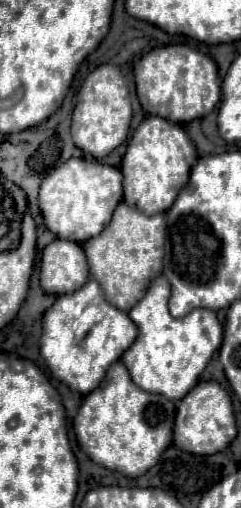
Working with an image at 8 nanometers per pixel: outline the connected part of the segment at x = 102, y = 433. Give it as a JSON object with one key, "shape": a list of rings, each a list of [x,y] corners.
{"shape":[[[113,363],[101,385],[89,393],[73,419],[73,429],[83,453],[95,463],[125,477],[145,475],[171,445],[175,405],[157,393],[147,393],[133,385],[125,365]]]}

